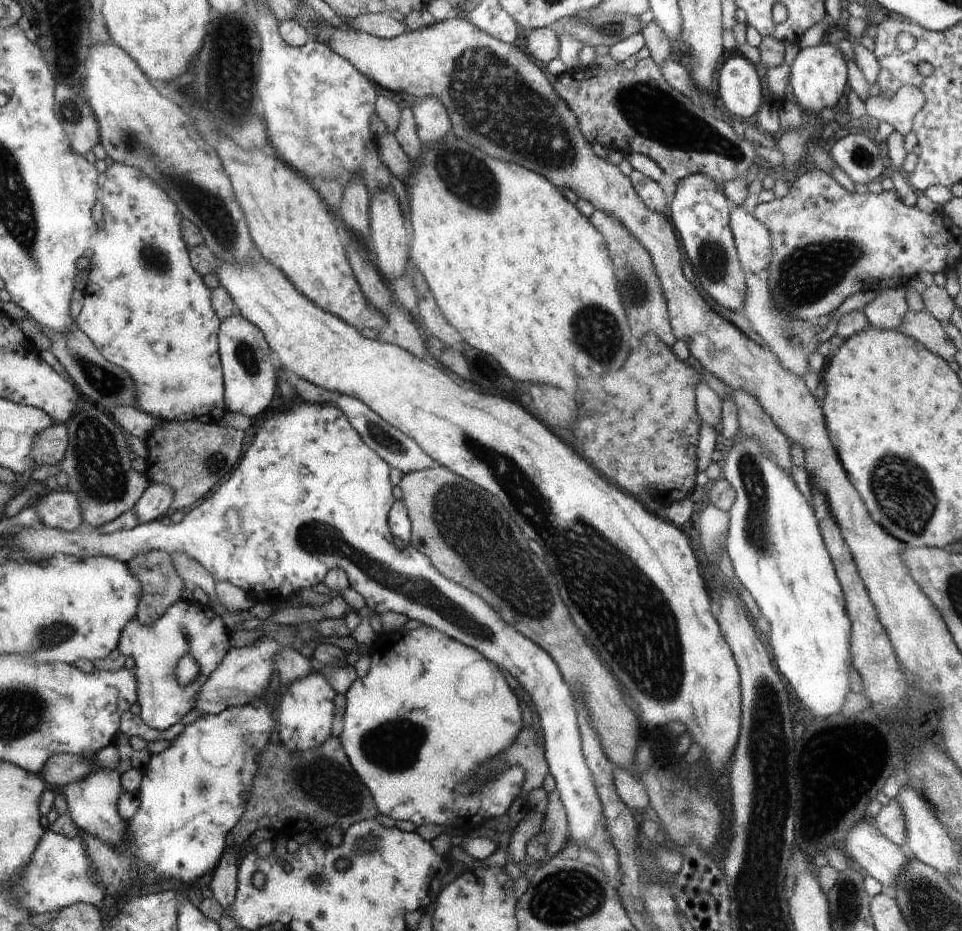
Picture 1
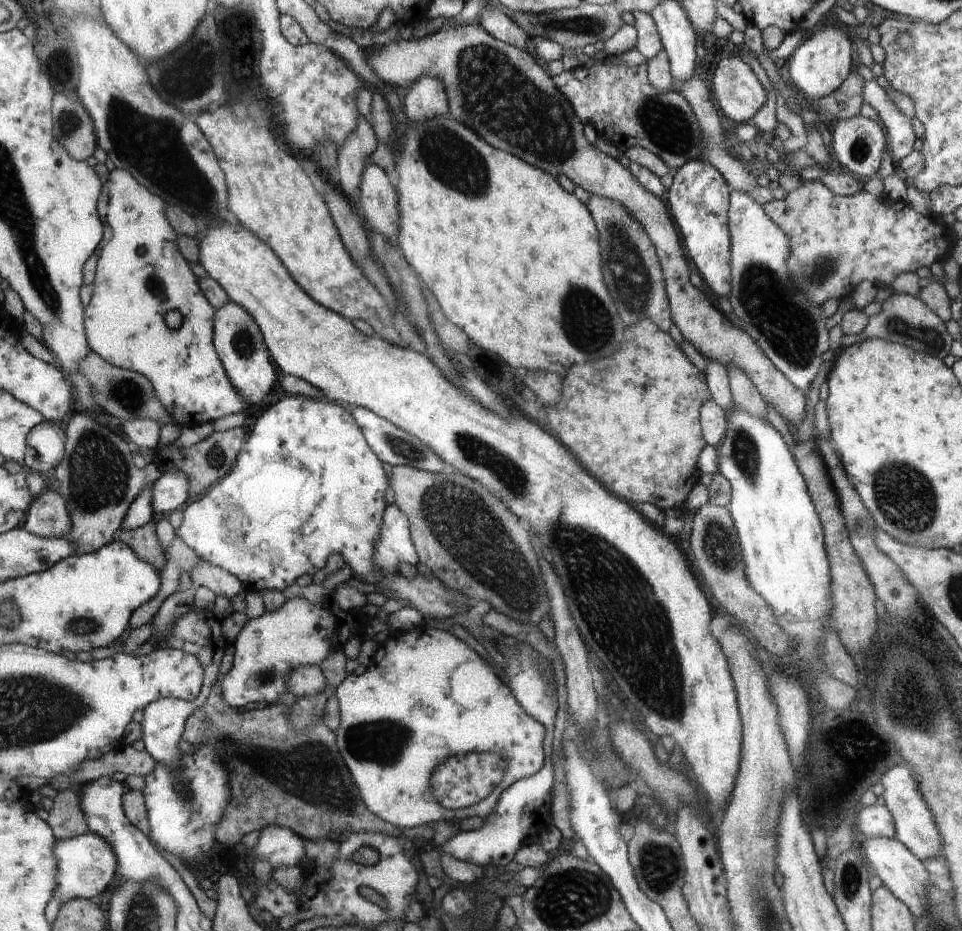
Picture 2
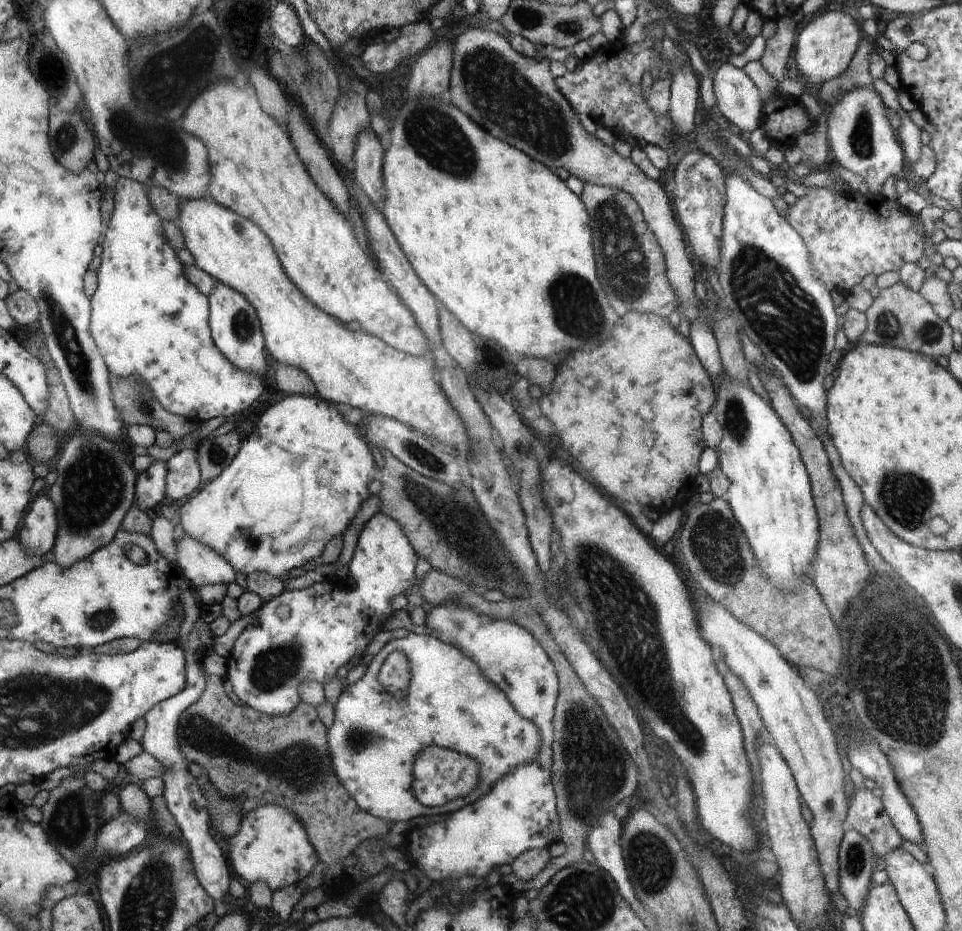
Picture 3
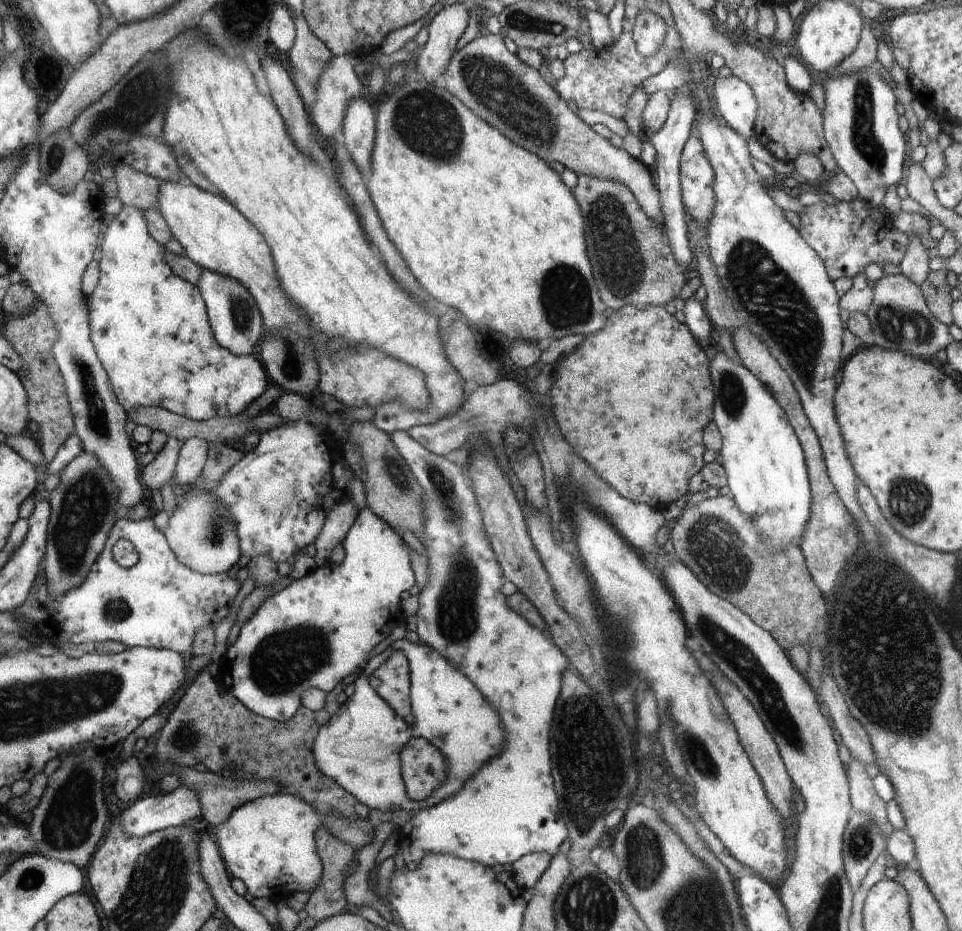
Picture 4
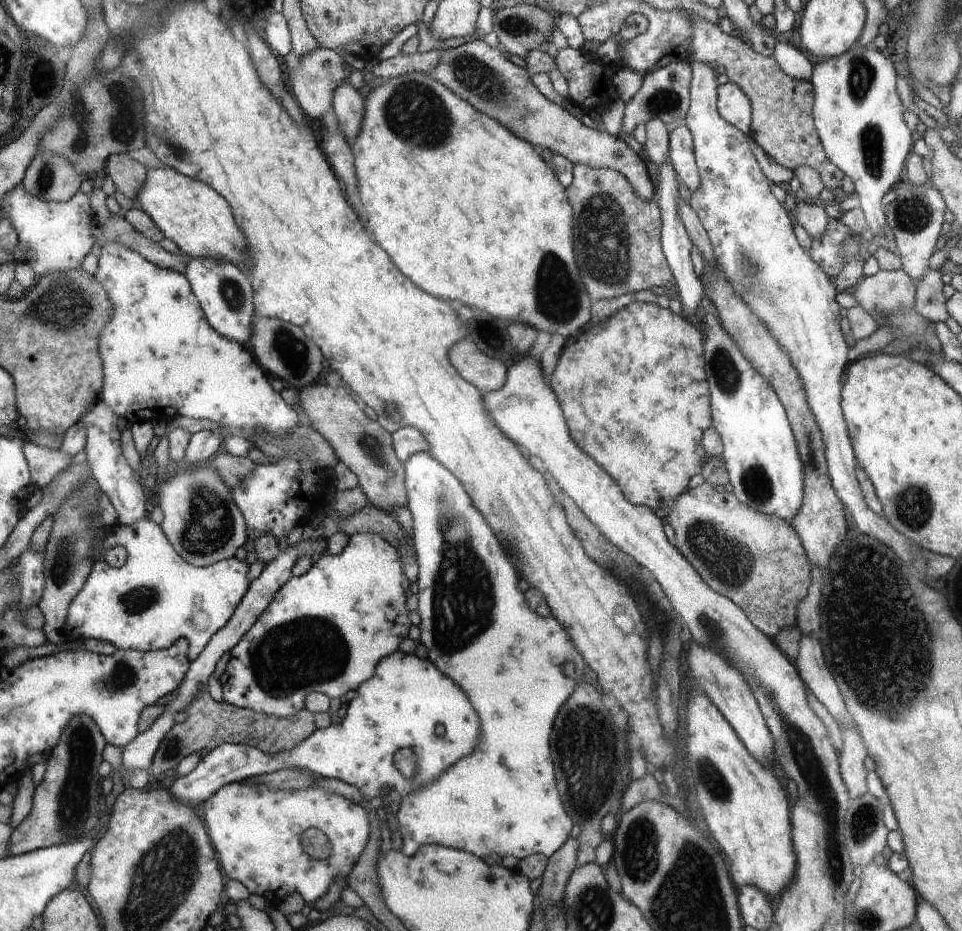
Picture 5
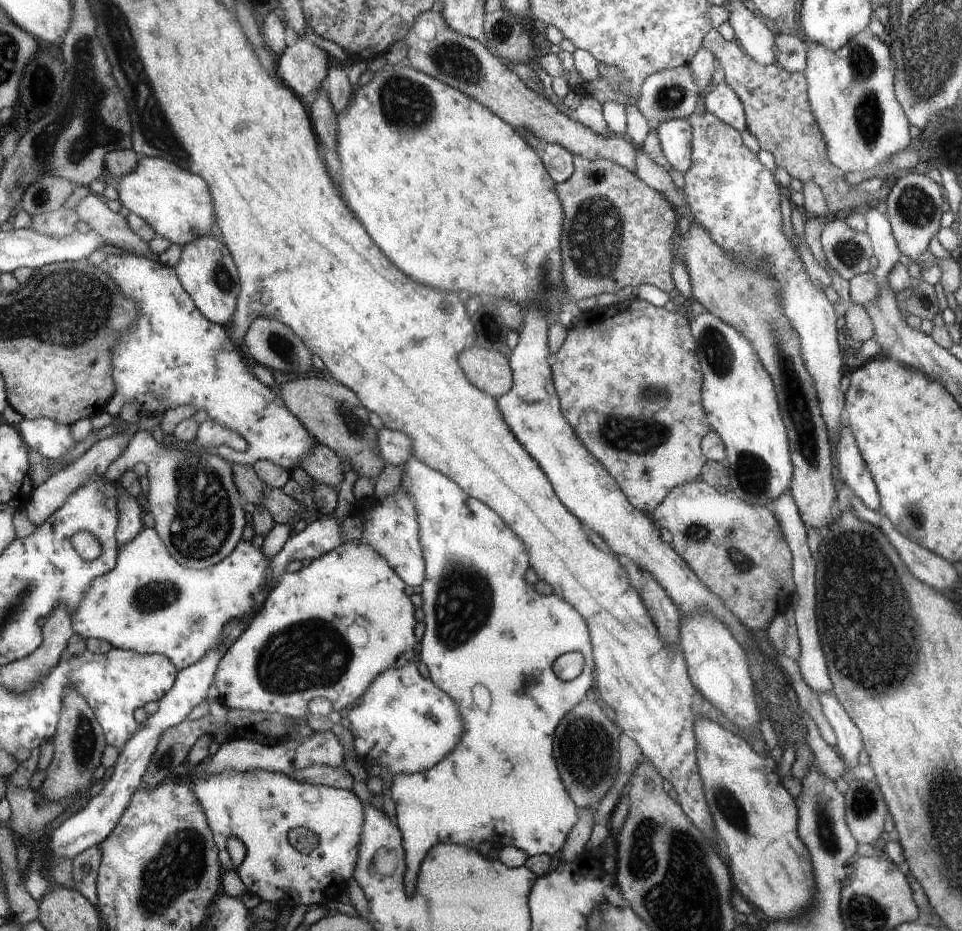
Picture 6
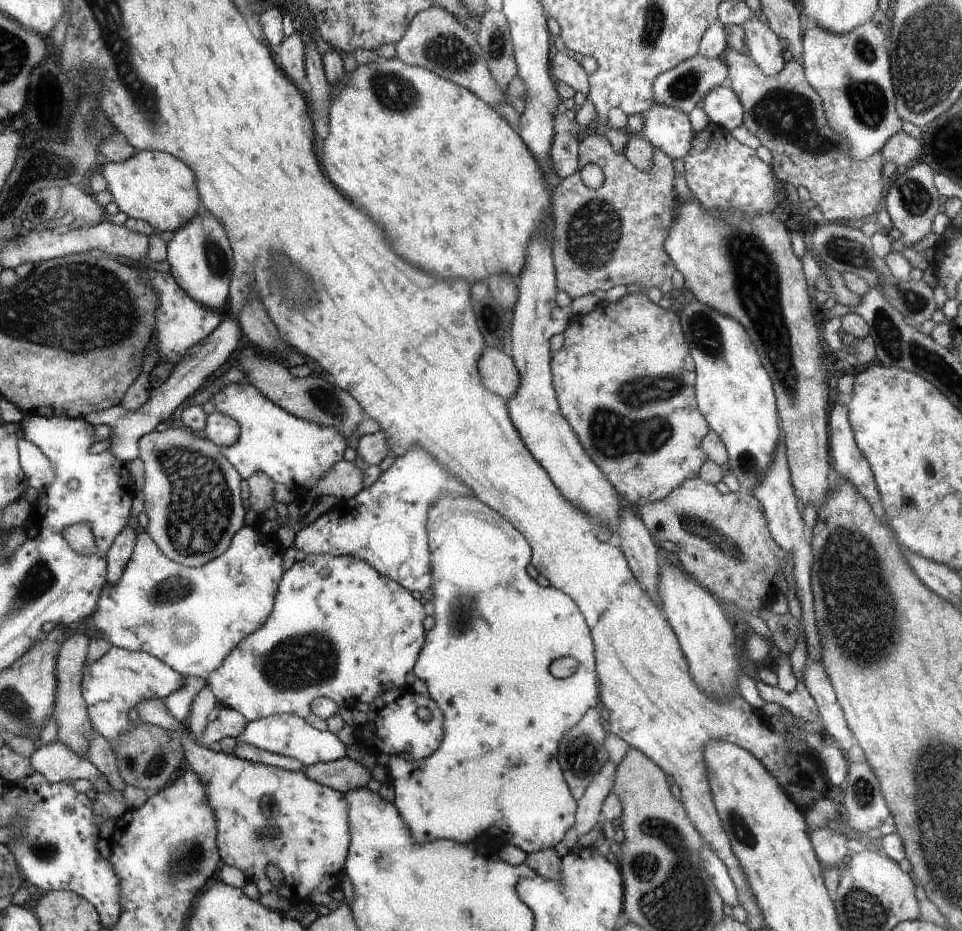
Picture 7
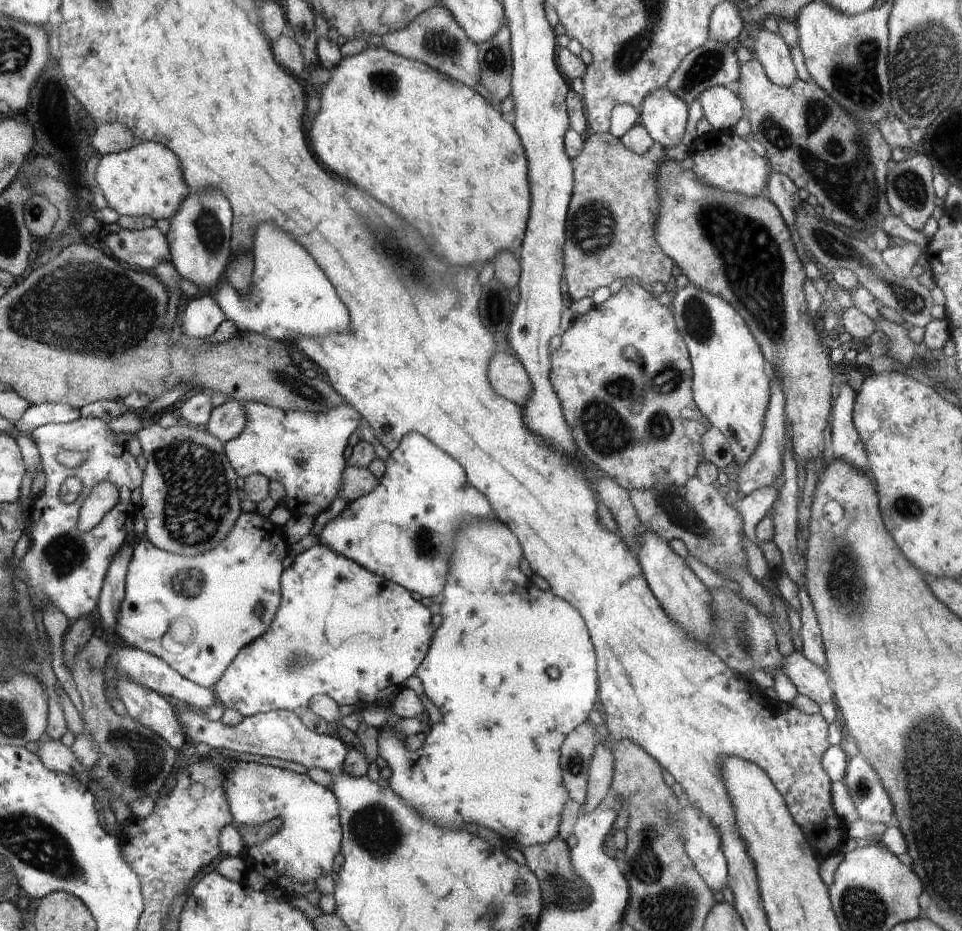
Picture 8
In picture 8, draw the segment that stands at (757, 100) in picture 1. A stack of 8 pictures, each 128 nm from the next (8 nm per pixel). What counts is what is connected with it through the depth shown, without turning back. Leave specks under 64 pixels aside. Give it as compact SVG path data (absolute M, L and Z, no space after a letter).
M729 86L708 88L697 100L702 106L703 116L712 124L714 131L733 132L738 121L745 115L743 102Z

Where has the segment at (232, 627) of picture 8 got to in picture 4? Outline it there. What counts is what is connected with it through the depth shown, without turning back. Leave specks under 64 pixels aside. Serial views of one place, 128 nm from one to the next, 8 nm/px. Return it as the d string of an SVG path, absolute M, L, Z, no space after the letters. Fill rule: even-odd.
M117 519L115 521L115 525L112 527L110 534L108 535L108 540L106 540L106 544L104 545L104 550L98 555L96 558L96 562L92 565L92 568L88 570L88 574L84 576L84 582L80 582L80 586L76 586L76 588L72 588L72 590L68 590L66 594L62 594L60 598L52 598L52 594L48 594L48 588L46 588L46 576L35 578L34 584L32 584L32 588L30 588L30 592L28 592L28 598L18 606L18 608L14 608L14 610L10 610L8 612L11 614L16 622L18 623L18 632L21 634L26 634L30 637L33 637L34 634L38 636L45 636L47 640L53 640L56 644L62 644L63 642L72 642L74 644L82 644L82 642L106 642L106 641L116 641L116 642L124 642L125 646L128 647L138 647L138 646L146 646L152 647L156 649L172 649L176 650L176 652L184 652L184 654L190 654L190 656L194 655L194 650L192 648L192 643L197 636L197 632L202 632L202 630L215 630L216 626L230 614L230 608L232 608L234 604L234 600L236 600L236 596L238 596L238 591L240 590L240 584L236 582L236 579L230 578L230 576L226 576L226 574L214 574L214 576L204 576L203 574L196 574L194 570L190 570L187 566L180 564L178 562L178 558L172 549L168 546L166 537L163 532L156 530L156 526L152 524L151 519L148 520L140 520L140 522L130 522L130 520L126 519ZM119 539L125 539L129 542L132 542L132 546L136 548L136 552L138 552L138 556L140 556L140 562L136 563L136 566L132 568L124 568L120 566L118 562L116 562L112 556L112 547L116 545Z

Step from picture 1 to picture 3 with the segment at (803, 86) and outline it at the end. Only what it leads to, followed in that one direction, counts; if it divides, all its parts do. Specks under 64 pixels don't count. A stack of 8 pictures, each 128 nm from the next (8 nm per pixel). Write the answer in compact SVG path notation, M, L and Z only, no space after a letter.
M840 5L822 10L801 26L797 34L794 60L799 76L805 84L824 84L839 74L844 74L863 37L856 20L843 11Z

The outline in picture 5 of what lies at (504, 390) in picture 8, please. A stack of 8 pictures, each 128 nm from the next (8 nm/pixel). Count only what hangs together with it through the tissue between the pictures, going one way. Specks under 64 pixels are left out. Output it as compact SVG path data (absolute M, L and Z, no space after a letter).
M470 338L452 344L448 358L458 374L479 391L500 390L500 386L504 386L506 382L506 366L486 356Z

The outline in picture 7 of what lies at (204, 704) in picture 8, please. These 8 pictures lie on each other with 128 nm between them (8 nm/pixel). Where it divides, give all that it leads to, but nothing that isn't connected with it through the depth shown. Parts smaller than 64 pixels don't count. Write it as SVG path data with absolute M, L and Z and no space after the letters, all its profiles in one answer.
M111 645L110 650L96 662L85 664L81 692L94 730L110 742L117 741L120 734L132 730L128 712L138 702L148 698L164 699L184 686L184 676L166 666L151 654L129 651Z

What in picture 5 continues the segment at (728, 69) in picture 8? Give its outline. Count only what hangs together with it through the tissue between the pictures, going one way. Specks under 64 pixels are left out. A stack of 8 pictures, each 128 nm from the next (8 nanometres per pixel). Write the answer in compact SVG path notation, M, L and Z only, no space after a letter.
M689 60L674 62L647 73L643 77L640 90L631 97L625 105L624 118L622 118L621 137L633 136L638 124L646 123L652 118L660 118L669 131L677 126L684 126L689 104L691 102L690 83L692 80L692 68Z

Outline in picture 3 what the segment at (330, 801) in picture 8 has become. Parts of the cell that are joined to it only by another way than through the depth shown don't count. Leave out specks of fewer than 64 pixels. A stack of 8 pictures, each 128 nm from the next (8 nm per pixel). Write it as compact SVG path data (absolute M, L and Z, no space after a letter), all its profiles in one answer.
M266 804L266 806L247 806L244 813L240 817L240 832L234 836L229 837L227 845L231 849L226 855L229 856L234 871L240 878L243 878L249 884L256 884L256 882L264 882L272 891L290 884L298 884L302 882L314 866L318 862L318 853L316 849L308 842L308 834L302 828L300 820L290 812L282 808L282 806L274 806L274 804Z

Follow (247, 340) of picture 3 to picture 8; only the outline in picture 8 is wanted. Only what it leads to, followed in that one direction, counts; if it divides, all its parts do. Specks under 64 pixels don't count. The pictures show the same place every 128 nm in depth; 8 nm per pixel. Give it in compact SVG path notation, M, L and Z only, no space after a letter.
M218 190L189 191L176 214L170 218L170 229L166 235L171 263L181 278L192 282L197 288L214 288L223 279L232 259L230 250L232 219L231 206L224 198L224 194L220 194Z

